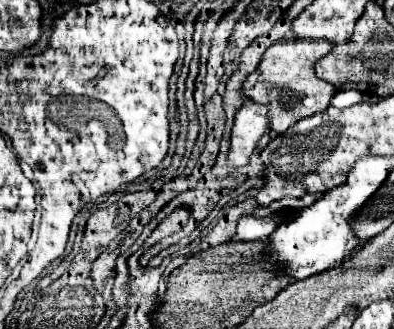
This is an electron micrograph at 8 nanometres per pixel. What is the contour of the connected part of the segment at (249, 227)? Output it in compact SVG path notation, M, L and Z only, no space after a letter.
M245 216L238 222L234 240L253 241L268 237L277 227L278 223L269 216L264 218L254 218Z

